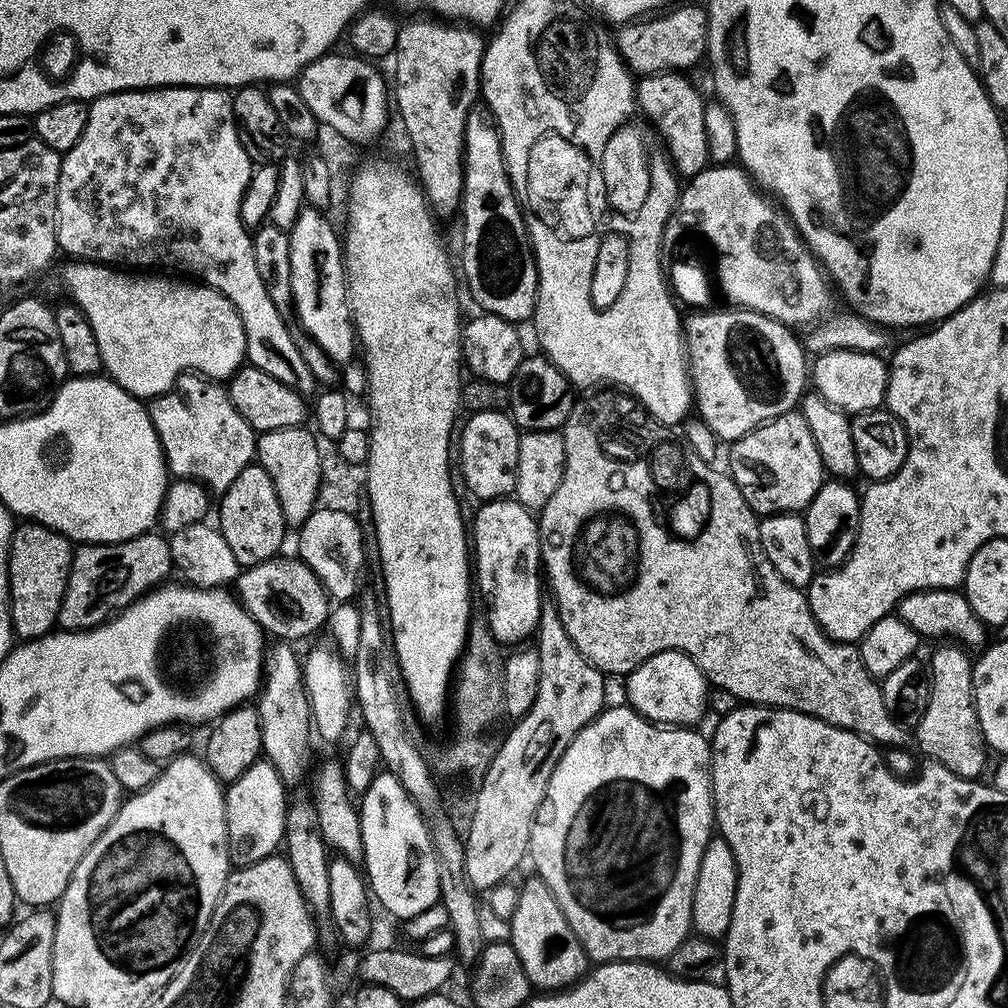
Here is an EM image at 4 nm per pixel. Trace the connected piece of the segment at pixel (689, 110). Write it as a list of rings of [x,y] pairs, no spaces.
[[[683,71],[655,72],[649,76],[641,76],[636,80],[636,106],[641,116],[656,129],[673,165],[681,177],[697,176],[701,170],[710,164],[710,142],[706,134],[706,96],[703,96]]]

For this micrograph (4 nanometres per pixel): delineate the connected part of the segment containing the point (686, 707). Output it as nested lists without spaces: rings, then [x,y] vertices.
[[[662,651],[652,655],[630,672],[625,682],[629,707],[652,723],[694,726],[707,713],[710,685],[697,664],[681,652]]]

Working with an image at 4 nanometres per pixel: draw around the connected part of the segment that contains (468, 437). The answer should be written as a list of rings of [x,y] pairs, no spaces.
[[[507,411],[503,412],[474,412],[467,417],[469,420],[465,422],[464,429],[463,424],[458,432],[458,452],[460,448],[460,476],[464,479],[464,484],[477,496],[477,501],[487,502],[490,500],[503,500],[511,497],[516,491],[516,475],[518,474],[518,442],[520,441],[522,432],[517,428],[516,423],[512,421],[511,415]]]

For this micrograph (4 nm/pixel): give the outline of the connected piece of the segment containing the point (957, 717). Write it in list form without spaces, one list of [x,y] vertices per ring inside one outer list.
[[[952,642],[945,645],[945,648],[938,649],[932,656],[932,689],[927,689],[924,711],[914,724],[914,744],[916,740],[917,746],[928,755],[929,761],[946,766],[946,770],[962,778],[974,780],[983,777],[990,749],[984,743],[976,713],[972,685],[973,661],[963,647]]]

